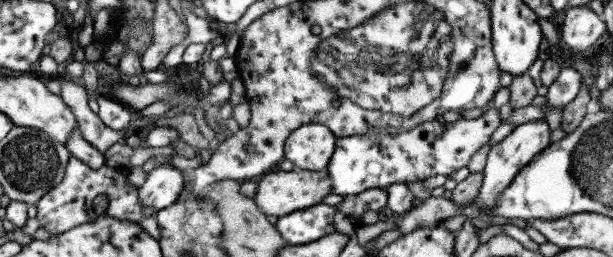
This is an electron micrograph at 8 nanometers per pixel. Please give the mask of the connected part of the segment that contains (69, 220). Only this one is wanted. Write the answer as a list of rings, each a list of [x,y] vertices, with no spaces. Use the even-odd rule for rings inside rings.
[[[70,156],[63,180],[49,190],[37,203],[36,219],[40,225],[53,235],[63,234],[71,228],[75,228],[80,224],[93,222],[97,218],[95,208],[93,208],[93,200],[101,194],[107,195],[109,206],[105,210],[107,216],[117,218],[117,220],[131,220],[131,222],[141,223],[145,227],[145,232],[149,232],[149,236],[153,236],[159,241],[161,231],[156,226],[155,217],[144,219],[142,206],[138,202],[138,190],[133,189],[127,182],[127,170],[117,170],[108,168],[104,165],[100,170],[92,170],[73,156]]]

